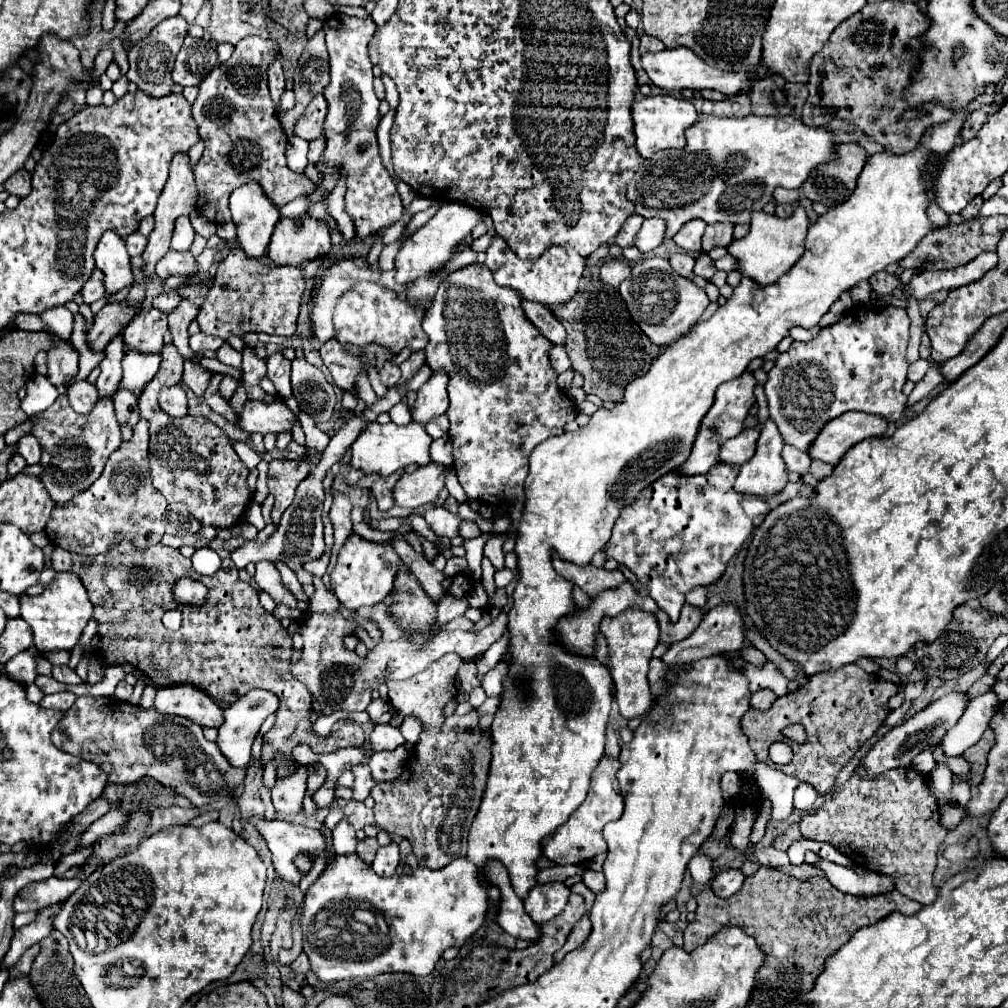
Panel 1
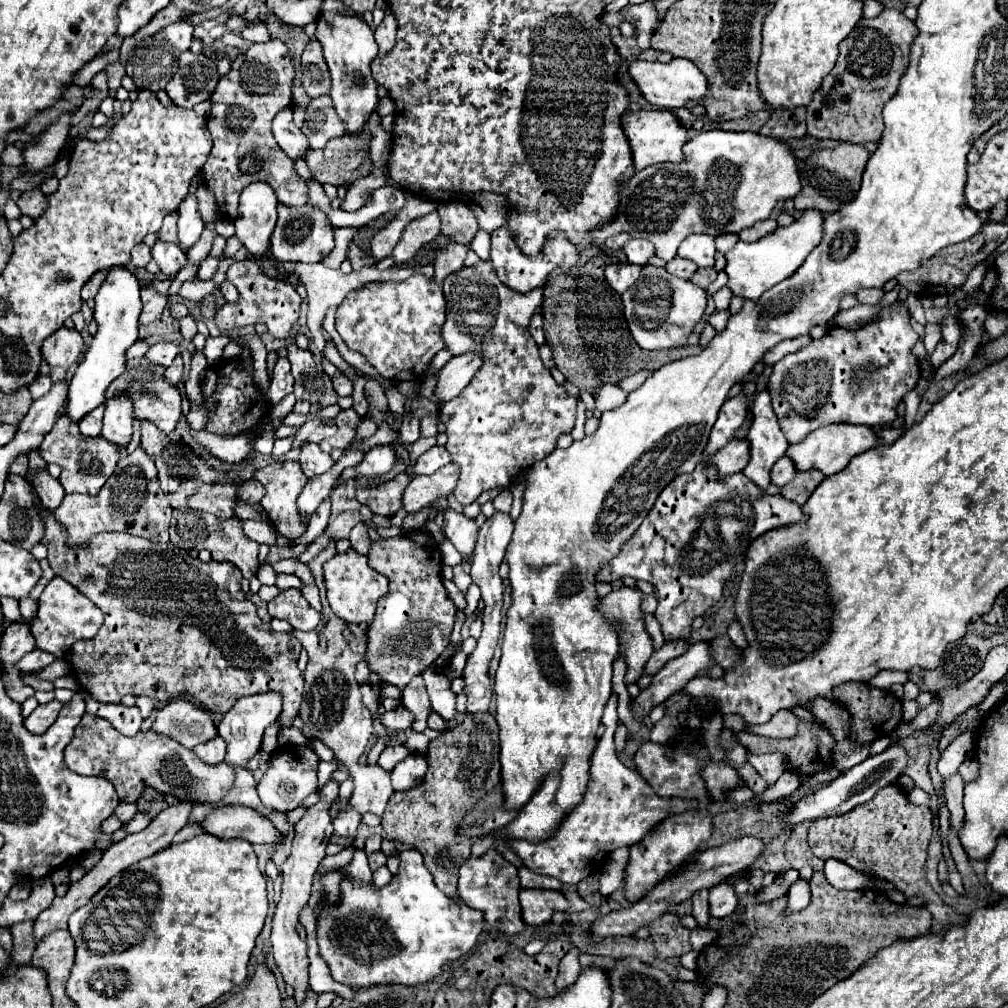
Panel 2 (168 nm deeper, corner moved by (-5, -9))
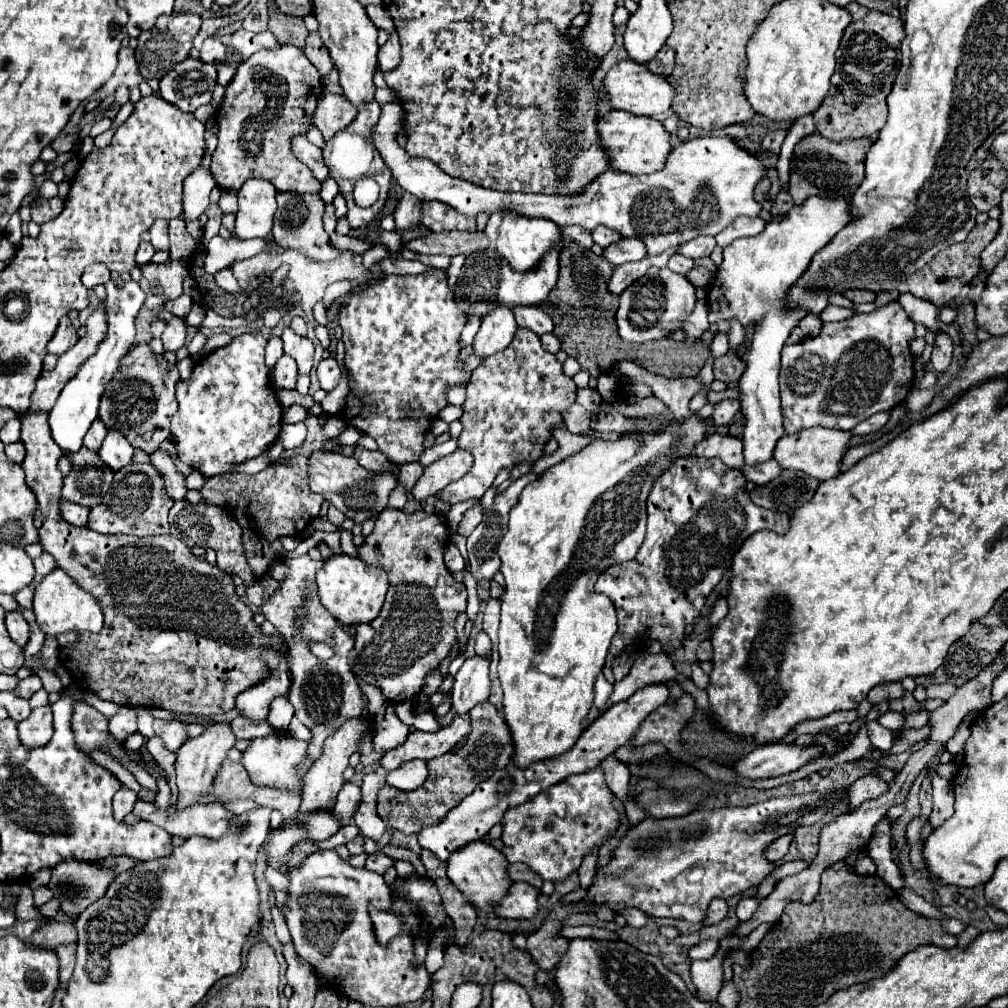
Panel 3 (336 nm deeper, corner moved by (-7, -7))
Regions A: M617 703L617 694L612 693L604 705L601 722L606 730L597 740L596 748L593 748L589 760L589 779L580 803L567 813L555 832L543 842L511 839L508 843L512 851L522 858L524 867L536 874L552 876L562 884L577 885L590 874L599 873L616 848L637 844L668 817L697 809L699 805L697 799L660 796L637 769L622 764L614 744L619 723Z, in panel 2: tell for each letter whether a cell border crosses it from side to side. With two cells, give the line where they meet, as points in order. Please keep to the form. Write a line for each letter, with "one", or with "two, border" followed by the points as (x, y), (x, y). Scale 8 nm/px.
A: one

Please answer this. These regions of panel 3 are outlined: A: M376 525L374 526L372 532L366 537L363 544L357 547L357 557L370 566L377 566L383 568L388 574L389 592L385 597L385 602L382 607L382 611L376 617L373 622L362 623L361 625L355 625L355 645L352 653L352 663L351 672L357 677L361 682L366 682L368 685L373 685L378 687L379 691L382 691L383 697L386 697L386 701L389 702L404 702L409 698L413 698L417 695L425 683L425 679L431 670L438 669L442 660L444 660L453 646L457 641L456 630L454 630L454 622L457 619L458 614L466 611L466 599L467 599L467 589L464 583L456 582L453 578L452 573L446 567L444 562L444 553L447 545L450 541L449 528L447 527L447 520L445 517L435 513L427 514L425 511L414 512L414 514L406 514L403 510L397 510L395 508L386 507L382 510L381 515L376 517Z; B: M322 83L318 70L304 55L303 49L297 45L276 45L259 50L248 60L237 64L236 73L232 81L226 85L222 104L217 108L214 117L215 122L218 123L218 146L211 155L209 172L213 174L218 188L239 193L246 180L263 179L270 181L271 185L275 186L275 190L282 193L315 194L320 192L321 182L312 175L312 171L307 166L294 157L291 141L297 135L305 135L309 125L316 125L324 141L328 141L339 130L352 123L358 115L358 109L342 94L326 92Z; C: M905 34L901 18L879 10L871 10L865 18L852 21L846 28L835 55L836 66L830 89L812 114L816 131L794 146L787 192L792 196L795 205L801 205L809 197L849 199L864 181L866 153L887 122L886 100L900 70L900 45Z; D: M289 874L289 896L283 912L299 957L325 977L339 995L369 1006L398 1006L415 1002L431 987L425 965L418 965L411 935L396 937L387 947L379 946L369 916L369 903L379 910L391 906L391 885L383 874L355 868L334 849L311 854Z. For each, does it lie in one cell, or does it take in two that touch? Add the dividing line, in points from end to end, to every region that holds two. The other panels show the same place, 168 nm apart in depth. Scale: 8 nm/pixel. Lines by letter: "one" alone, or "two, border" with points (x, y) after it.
A: one
B: two, border (324, 90), (316, 100), (311, 117), (313, 124)
C: two, border (815, 133), (819, 133), (833, 141), (869, 136), (873, 138)
D: one

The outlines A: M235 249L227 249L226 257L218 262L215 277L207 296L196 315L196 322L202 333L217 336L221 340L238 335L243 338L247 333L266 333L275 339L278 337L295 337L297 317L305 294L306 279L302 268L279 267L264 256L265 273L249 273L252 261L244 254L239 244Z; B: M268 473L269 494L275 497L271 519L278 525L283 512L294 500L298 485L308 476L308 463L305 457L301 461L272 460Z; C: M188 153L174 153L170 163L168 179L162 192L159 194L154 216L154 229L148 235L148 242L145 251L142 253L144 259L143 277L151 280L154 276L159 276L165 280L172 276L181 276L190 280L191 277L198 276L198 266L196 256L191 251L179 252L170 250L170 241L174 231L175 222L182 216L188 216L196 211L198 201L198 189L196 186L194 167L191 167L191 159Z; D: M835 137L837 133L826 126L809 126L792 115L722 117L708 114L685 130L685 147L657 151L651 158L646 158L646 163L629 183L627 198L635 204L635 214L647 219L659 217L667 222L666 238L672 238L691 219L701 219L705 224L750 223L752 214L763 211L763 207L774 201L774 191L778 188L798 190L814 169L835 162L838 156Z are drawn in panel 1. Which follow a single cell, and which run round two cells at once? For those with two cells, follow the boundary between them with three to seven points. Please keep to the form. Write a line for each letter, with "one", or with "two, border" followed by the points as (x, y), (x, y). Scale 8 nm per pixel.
A: one
B: one
C: two, border (170, 250), (155, 264), (154, 271), (156, 275)
D: one

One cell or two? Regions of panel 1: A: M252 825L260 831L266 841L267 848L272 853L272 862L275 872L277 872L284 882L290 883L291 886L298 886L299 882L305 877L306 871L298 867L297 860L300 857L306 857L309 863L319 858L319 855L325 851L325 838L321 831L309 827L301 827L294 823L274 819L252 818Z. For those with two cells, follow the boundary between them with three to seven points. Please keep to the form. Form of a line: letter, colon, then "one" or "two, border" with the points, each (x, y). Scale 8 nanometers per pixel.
A: one

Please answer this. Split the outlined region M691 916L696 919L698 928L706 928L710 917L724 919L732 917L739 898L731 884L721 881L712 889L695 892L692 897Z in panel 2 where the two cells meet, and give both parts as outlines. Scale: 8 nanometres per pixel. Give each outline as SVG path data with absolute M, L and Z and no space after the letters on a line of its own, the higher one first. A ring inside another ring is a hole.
M721 881L717 886L709 889L709 913L716 919L732 917L739 898L731 884Z
M709 889L695 892L692 897L691 916L696 919L698 928L706 928L711 914L709 913Z

